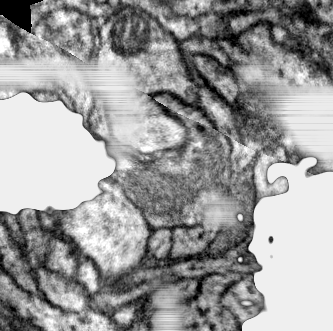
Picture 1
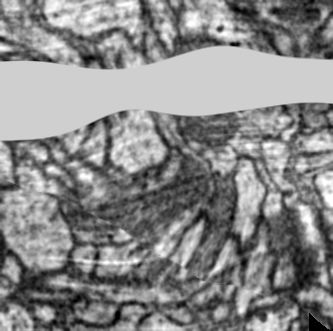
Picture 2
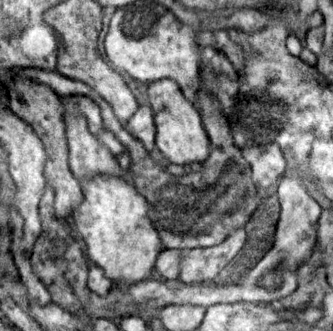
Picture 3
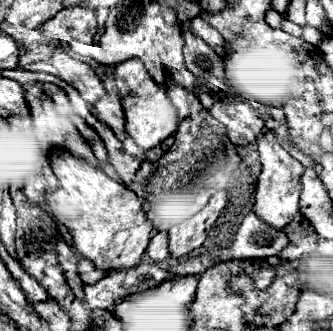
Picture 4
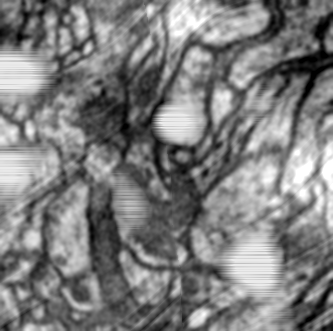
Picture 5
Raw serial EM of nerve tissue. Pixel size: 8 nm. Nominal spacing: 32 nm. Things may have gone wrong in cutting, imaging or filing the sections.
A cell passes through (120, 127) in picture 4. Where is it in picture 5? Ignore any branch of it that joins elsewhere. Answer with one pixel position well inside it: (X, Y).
(225, 102)

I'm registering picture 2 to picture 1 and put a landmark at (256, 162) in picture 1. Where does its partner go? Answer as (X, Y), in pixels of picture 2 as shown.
(236, 174)

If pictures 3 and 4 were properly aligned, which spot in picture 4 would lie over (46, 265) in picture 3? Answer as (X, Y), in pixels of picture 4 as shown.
(33, 258)

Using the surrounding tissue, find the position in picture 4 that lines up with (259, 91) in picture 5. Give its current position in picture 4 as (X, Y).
(71, 99)

